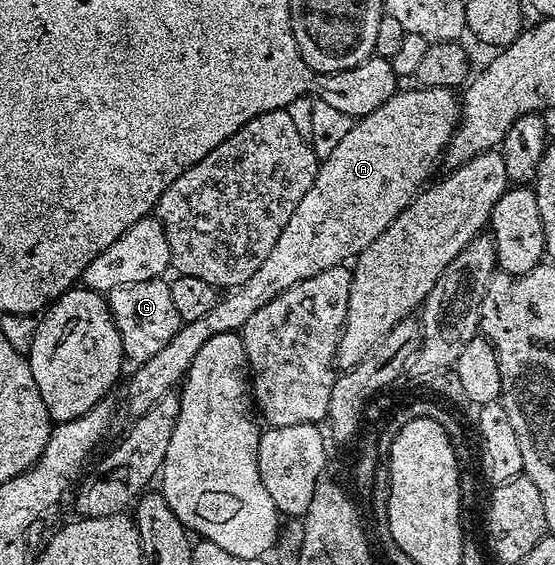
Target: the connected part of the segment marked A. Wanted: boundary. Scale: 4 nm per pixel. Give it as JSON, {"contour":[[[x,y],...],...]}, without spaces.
{"contour":[[[431,87],[429,89],[413,89],[414,91],[399,90],[380,109],[361,116],[348,129],[348,134],[328,157],[318,164],[316,181],[312,181],[312,189],[304,193],[304,201],[296,205],[296,213],[288,217],[288,225],[284,225],[284,233],[272,245],[272,253],[264,257],[264,265],[244,281],[244,285],[227,290],[204,317],[191,323],[183,323],[178,328],[176,337],[156,353],[156,357],[148,357],[148,361],[137,364],[133,368],[134,376],[126,387],[126,407],[131,416],[137,417],[148,413],[160,397],[171,394],[185,380],[186,371],[192,365],[196,353],[200,353],[204,341],[208,337],[216,337],[216,333],[241,332],[242,327],[260,309],[260,305],[268,305],[272,297],[284,293],[284,289],[292,289],[300,281],[308,281],[308,277],[316,277],[316,273],[324,273],[324,269],[341,267],[354,261],[392,221],[402,212],[419,191],[427,186],[434,166],[443,158],[446,146],[453,138],[460,124],[460,99],[449,87]]]}

